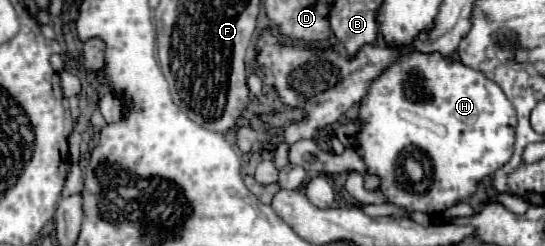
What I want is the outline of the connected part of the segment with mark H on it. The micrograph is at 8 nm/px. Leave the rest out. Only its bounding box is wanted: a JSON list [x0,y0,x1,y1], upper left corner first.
[358,53,516,215]

